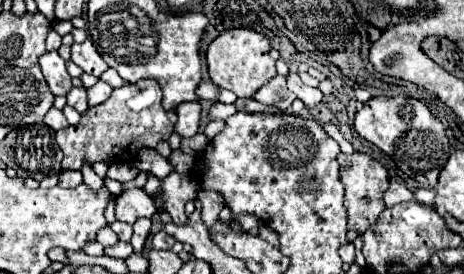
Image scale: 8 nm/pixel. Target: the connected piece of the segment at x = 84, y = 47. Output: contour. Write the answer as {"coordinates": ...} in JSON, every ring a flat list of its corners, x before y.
{"coordinates":[[86,38,82,44,72,44,72,62,78,64,86,74,94,74,94,76,100,76,102,72,108,70,108,64,96,52,90,38]]}

